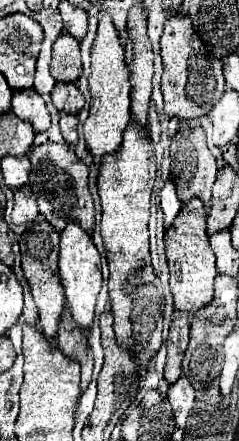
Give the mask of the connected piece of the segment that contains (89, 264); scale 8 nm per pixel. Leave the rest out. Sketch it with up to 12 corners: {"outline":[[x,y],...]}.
{"outline":[[76,224],[60,232],[58,274],[88,338],[102,286],[100,254]]}

